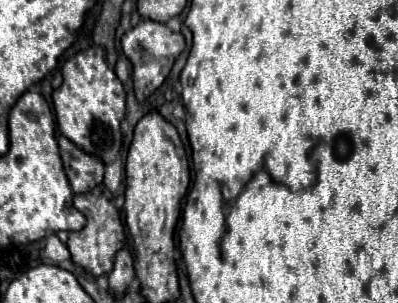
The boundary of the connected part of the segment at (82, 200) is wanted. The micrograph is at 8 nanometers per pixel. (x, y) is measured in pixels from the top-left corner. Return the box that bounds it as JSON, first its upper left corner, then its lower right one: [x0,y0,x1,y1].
[68,184,124,278]

